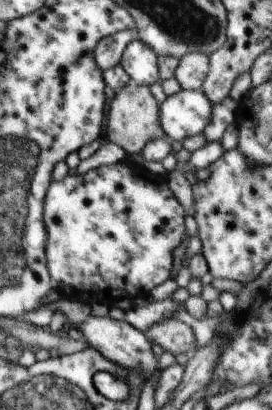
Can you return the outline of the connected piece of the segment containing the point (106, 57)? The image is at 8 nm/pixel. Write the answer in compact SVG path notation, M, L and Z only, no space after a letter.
M124 29L98 41L94 51L96 64L103 71L120 64L126 47L136 38L135 29Z

